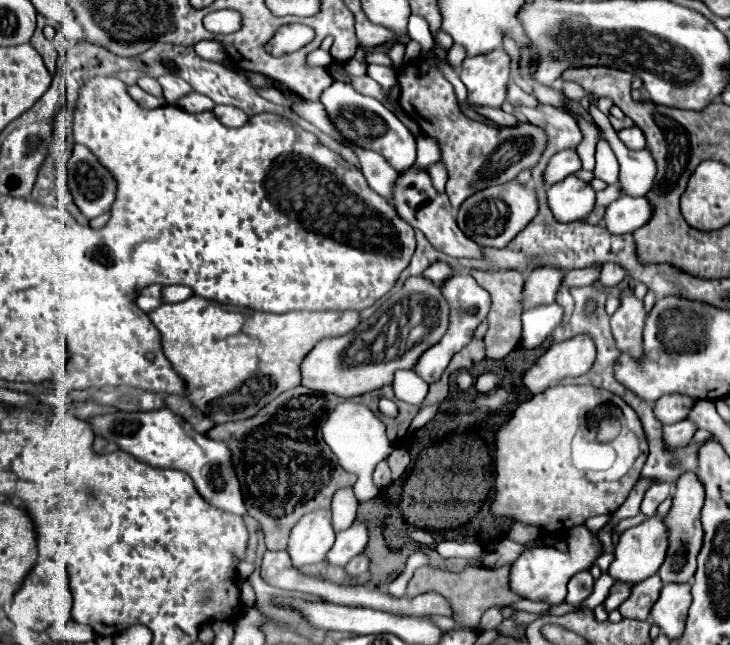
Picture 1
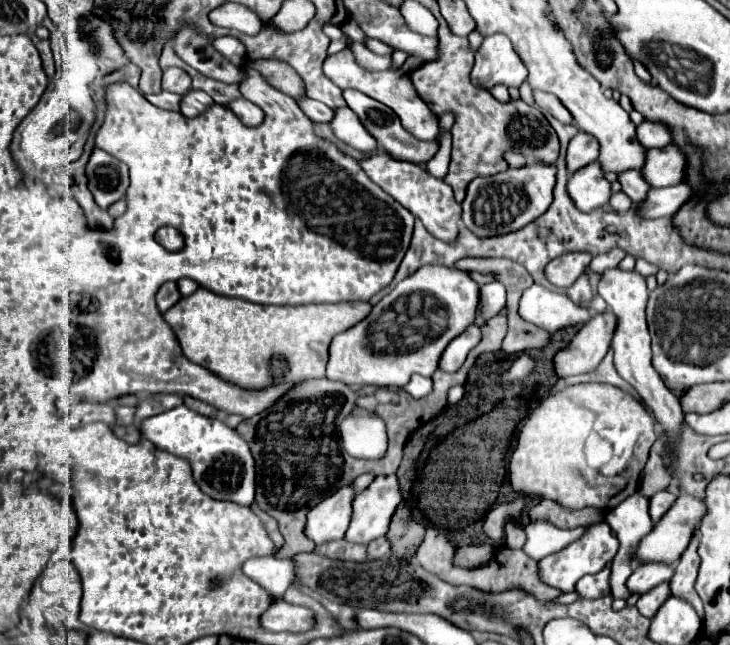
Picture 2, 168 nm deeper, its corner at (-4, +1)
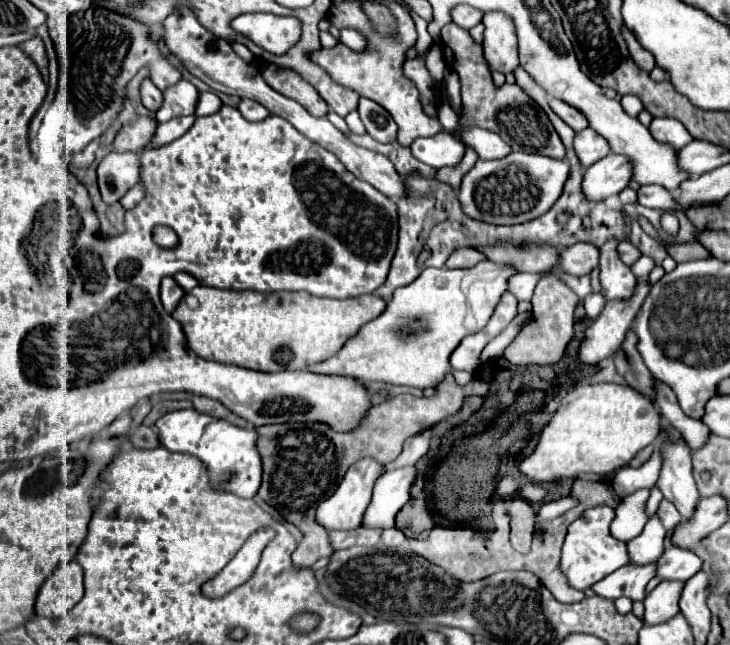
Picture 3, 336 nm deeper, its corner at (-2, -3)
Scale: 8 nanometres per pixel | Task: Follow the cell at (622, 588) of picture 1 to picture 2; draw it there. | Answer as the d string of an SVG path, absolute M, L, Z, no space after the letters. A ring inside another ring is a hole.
M648 562L648 564L638 566L632 572L632 576L628 578L626 586L630 588L632 594L636 594L636 592L644 594L644 592L652 590L654 586L658 586L660 582L670 582L672 574L674 574L674 568L670 564L664 564L664 562Z

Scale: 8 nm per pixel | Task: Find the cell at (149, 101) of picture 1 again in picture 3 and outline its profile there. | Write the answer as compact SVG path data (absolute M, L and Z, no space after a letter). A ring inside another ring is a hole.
M180 80L178 84L164 90L164 102L162 102L160 110L156 112L156 120L168 122L178 116L194 114L196 102L198 102L198 90L190 82Z

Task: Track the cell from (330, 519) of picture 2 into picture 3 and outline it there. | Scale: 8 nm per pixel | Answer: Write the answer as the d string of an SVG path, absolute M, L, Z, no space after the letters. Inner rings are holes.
M364 458L362 462L352 464L352 468L346 472L346 478L338 486L338 490L318 506L318 510L316 510L318 524L326 526L328 532L332 532L332 530L356 530L362 522L362 514L370 502L372 486L374 486L376 478L380 476L380 470L382 470L382 464L374 462L372 458Z

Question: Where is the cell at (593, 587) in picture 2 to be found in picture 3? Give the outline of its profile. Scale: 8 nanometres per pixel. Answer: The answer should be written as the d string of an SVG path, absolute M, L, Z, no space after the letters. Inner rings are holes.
M654 564L648 566L622 566L618 572L610 574L608 578L602 578L598 584L592 586L596 596L616 600L620 596L626 596L630 600L644 600L646 596L646 584L654 578Z

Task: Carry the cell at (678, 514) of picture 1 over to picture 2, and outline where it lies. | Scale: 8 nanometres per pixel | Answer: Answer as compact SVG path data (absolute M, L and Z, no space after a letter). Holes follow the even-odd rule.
M694 536L690 546L686 548L686 552L682 554L680 562L676 564L676 572L674 572L674 578L670 580L670 586L672 586L672 596L678 596L678 598L686 600L688 604L692 604L704 620L704 608L702 608L700 596L694 590L694 584L698 578L698 568L700 568L700 556L698 556L696 548L698 548L698 540Z

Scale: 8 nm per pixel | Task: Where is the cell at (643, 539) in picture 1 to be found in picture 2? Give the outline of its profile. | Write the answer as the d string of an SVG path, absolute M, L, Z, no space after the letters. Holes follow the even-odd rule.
M688 494L678 496L674 506L668 510L668 514L664 514L664 520L660 520L654 526L654 530L640 540L640 546L636 550L638 558L642 562L666 562L666 564L678 562L680 554L688 548L688 542L690 542L692 534L698 530L702 518L704 518L704 512L706 512L704 500L700 500L696 496L688 496Z

